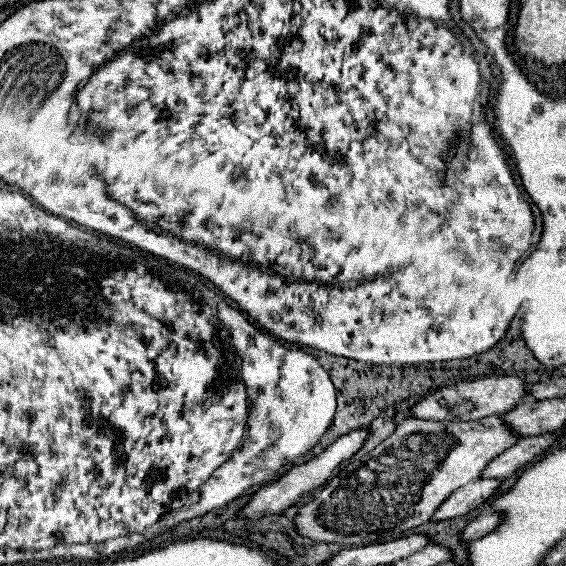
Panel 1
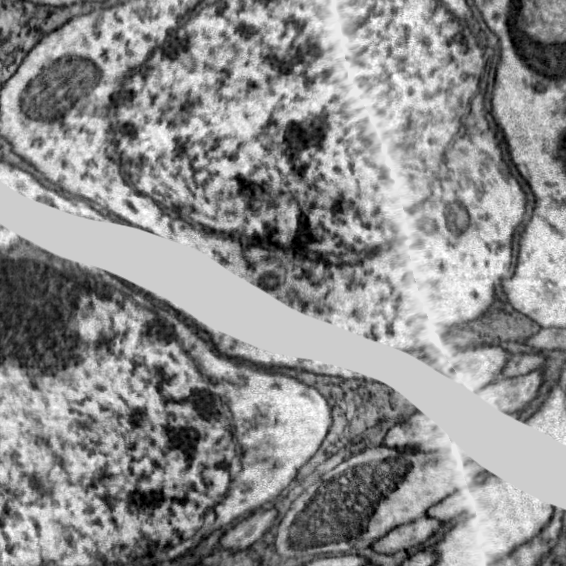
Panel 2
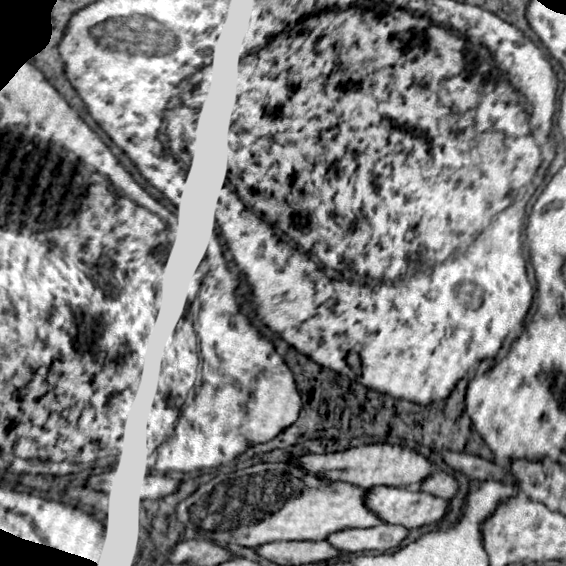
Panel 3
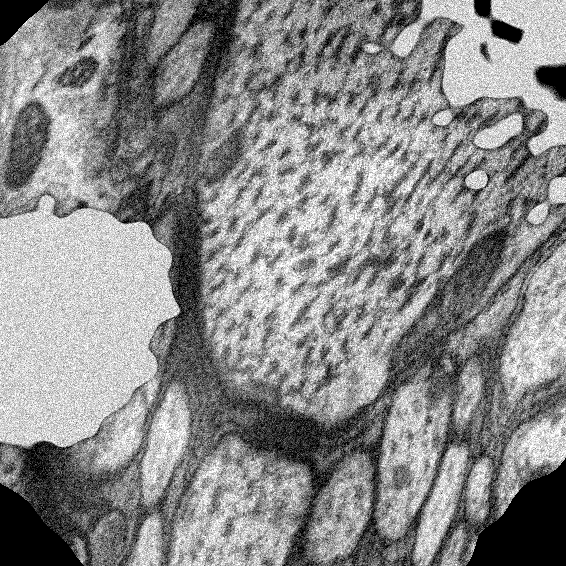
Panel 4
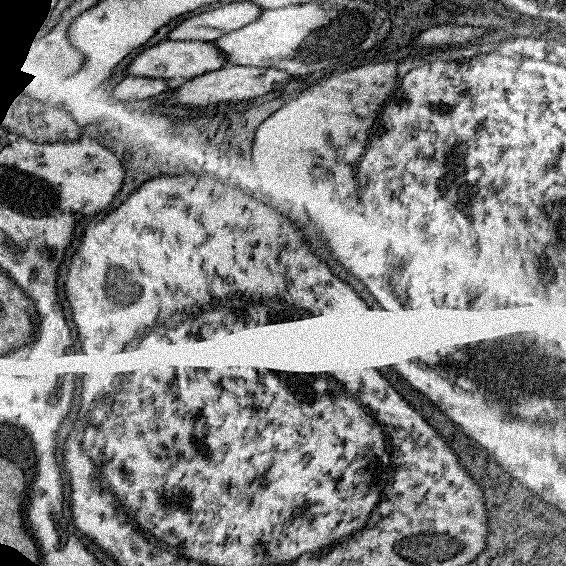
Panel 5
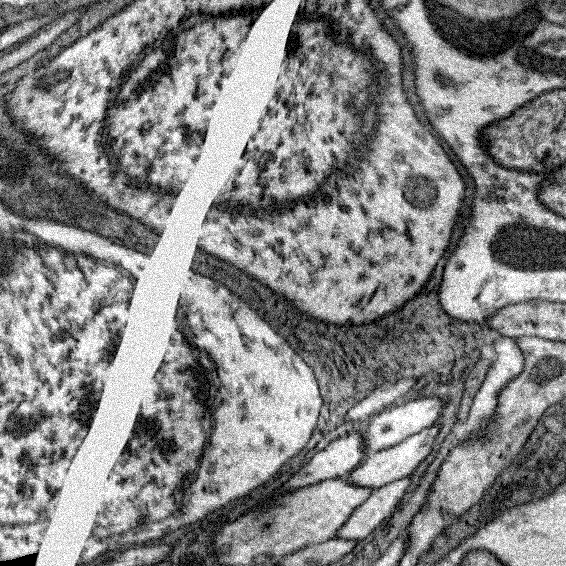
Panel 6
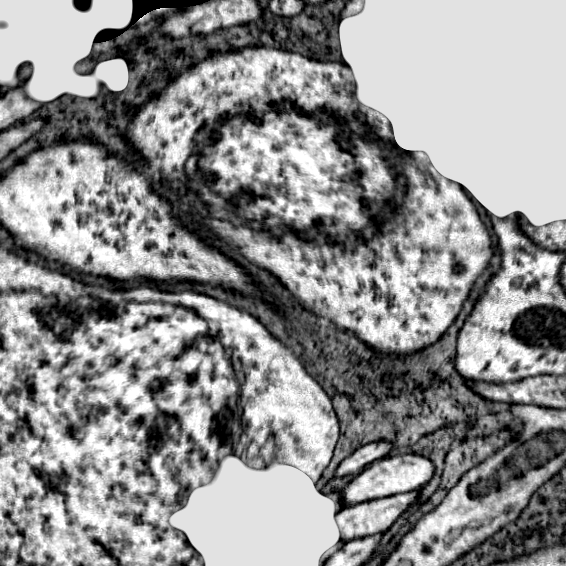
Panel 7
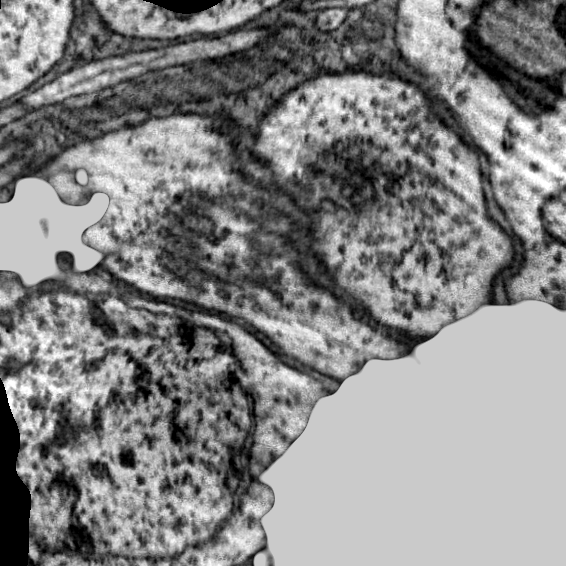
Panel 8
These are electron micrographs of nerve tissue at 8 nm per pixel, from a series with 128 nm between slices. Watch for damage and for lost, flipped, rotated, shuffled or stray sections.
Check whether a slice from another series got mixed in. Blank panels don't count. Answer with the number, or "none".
4

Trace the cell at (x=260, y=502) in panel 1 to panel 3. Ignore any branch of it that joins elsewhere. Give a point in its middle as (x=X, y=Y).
(x=150, y=488)

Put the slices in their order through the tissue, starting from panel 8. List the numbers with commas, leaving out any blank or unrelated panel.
8, 7, 6, 5, 3, 2, 1

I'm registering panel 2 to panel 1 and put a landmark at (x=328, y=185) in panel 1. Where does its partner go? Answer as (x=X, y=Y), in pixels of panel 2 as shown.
(x=352, y=167)

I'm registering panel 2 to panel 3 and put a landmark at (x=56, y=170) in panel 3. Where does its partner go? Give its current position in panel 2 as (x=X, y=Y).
(x=44, y=284)

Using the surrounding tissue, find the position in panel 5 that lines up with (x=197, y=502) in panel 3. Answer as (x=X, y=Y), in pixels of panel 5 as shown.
(x=351, y=34)

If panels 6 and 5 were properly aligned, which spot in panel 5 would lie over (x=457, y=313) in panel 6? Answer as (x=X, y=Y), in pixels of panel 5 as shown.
(x=118, y=162)

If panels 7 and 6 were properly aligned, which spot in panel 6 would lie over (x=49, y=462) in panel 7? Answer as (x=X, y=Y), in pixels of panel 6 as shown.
(x=14, y=407)

